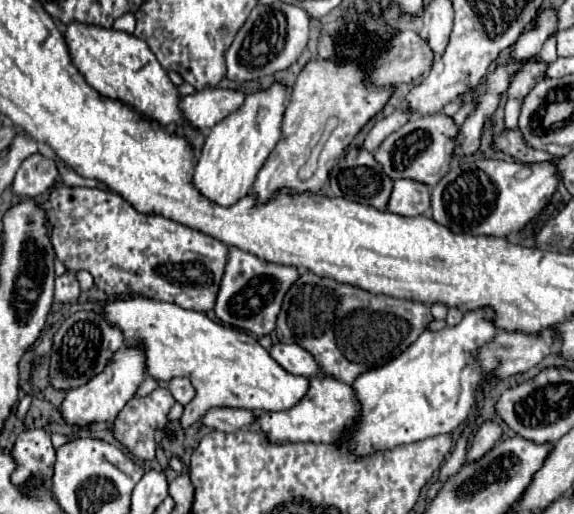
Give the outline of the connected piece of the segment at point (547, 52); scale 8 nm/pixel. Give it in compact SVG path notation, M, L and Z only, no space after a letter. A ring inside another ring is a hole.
M551 34L551 36L545 40L539 58L545 60L545 62L553 62L553 60L557 60L557 54L555 54L555 34Z

